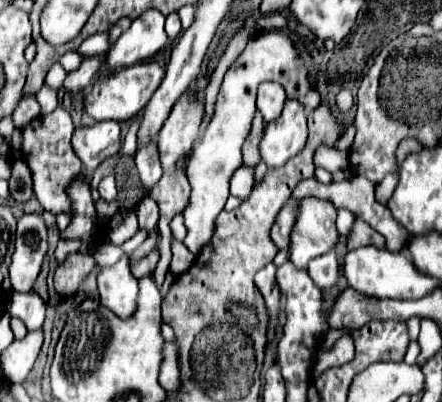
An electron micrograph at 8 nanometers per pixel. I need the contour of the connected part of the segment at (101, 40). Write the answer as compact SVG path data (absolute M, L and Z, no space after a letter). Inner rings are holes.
M109 33L91 35L91 37L89 37L87 41L83 41L83 45L79 47L79 51L81 51L85 57L91 57L91 55L103 57L107 49L109 49Z

